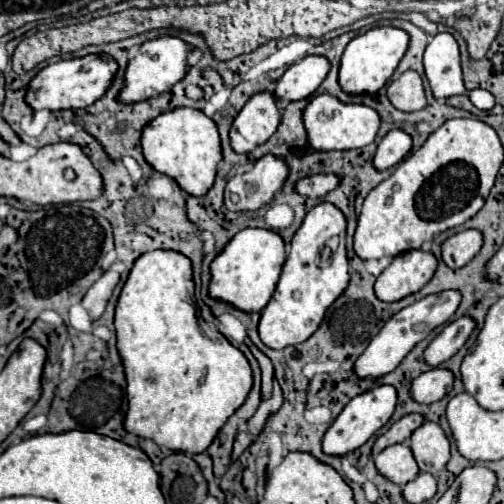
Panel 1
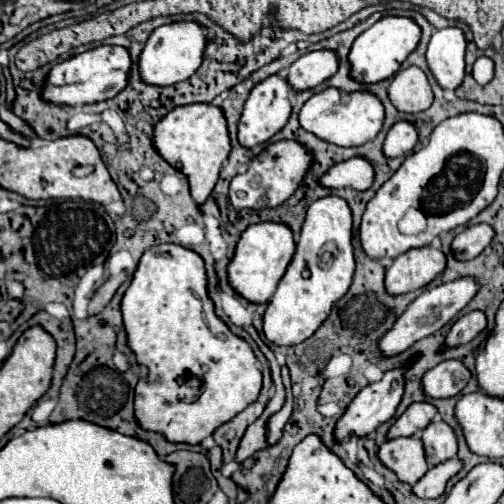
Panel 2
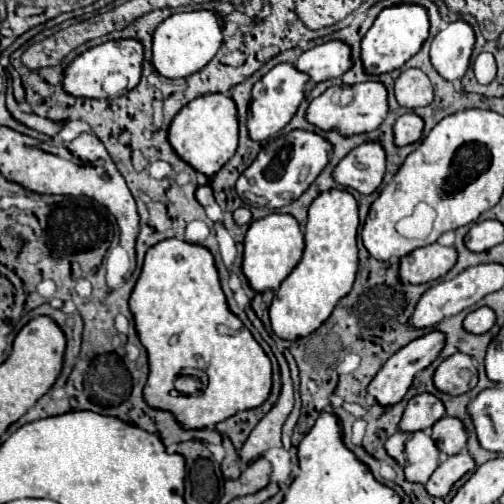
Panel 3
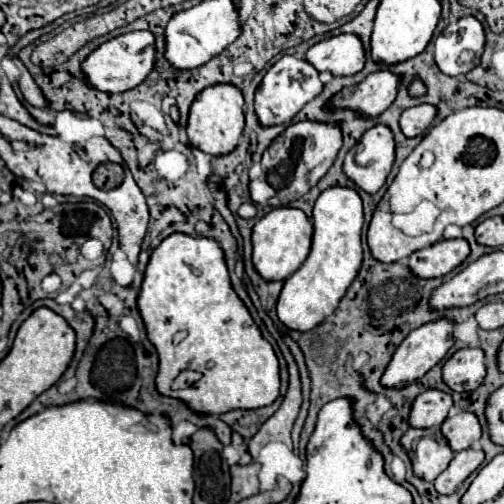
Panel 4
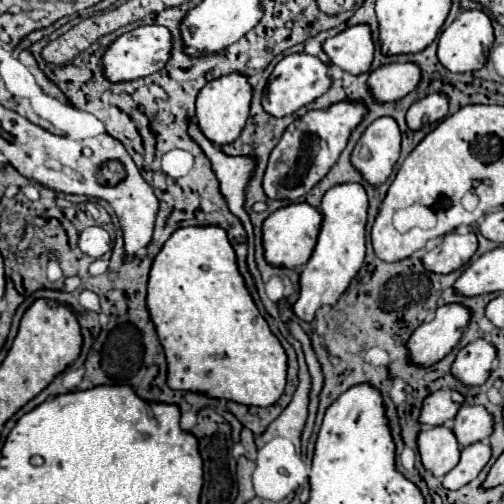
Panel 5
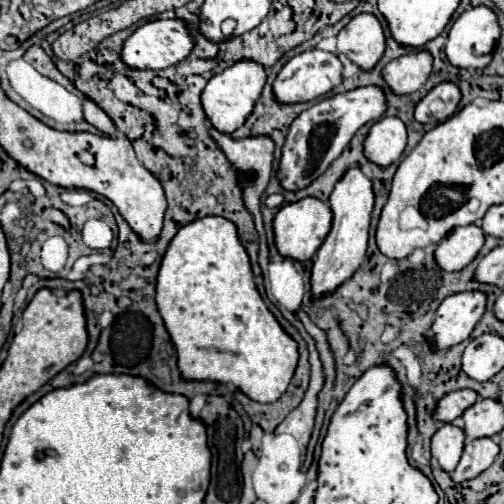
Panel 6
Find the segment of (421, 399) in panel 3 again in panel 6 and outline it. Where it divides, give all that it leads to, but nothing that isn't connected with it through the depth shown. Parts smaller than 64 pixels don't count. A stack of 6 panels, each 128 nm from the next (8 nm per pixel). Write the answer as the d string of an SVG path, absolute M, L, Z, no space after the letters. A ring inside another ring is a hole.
M474 390L448 392L448 396L444 396L436 406L434 416L438 422L452 422L454 418L462 416L464 410L468 410L476 400L478 400L478 394Z

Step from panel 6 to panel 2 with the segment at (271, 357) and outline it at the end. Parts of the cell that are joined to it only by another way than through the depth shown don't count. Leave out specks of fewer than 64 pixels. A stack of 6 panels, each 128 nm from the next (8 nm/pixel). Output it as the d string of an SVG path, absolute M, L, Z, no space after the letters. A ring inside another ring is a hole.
M158 244L148 248L142 254L132 284L122 298L122 314L128 344L136 354L138 364L148 368L148 376L138 382L134 396L136 418L144 430L160 432L170 442L200 444L220 424L256 402L262 390L262 372L256 366L256 356L248 342L236 336L216 315L214 302L208 296L204 260L194 250L180 244ZM188 378L198 378L202 382L202 394L194 402L172 400L172 382L186 382Z

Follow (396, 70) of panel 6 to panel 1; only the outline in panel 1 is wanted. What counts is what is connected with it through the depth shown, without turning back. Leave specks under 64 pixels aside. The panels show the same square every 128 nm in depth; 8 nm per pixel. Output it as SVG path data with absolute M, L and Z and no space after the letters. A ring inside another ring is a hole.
M316 94L304 108L304 126L314 150L352 150L374 142L380 128L380 116L366 104L344 104L332 94Z

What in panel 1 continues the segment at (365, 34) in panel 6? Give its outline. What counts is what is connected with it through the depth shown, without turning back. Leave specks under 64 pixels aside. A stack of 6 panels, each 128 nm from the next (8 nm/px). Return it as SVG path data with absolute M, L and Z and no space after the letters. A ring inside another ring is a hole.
M306 56L282 74L274 92L280 100L290 102L308 98L324 82L328 70L330 62L326 56Z

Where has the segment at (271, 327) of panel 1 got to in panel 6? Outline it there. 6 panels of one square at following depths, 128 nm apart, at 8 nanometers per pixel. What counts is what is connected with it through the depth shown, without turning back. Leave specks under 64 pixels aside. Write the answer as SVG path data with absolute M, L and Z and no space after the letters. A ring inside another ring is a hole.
M350 166L346 174L336 182L330 194L330 208L334 214L332 230L320 246L314 266L312 266L312 292L314 298L320 298L326 292L334 292L344 280L348 280L356 268L362 264L366 246L368 246L368 226L370 214L374 208L374 190L372 180L362 174L360 166Z

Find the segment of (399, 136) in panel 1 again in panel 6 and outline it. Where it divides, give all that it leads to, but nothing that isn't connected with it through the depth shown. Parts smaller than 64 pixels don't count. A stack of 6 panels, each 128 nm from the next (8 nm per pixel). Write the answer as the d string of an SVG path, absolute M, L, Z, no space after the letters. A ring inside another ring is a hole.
M442 82L418 102L414 110L414 118L422 124L440 124L456 112L460 98L462 92L456 84Z

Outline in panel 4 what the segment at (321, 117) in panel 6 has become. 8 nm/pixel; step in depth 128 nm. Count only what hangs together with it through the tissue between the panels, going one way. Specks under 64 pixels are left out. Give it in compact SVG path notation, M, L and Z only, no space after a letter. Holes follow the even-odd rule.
M302 120L290 124L264 152L262 174L250 182L250 196L262 206L286 206L304 196L334 164L338 150L342 148L340 124Z

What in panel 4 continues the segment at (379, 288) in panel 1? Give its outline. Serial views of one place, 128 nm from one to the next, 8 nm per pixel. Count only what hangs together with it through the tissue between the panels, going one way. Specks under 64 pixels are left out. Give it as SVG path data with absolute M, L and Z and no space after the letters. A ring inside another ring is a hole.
M464 238L440 240L410 256L410 268L420 278L438 278L460 266L470 254L470 244Z

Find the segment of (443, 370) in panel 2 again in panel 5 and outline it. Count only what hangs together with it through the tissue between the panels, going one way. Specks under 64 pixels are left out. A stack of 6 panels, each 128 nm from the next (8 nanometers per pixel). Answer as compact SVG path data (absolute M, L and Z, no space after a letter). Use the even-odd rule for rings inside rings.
M484 338L474 340L458 352L452 364L452 374L468 386L480 386L488 380L496 356L498 352L492 342Z

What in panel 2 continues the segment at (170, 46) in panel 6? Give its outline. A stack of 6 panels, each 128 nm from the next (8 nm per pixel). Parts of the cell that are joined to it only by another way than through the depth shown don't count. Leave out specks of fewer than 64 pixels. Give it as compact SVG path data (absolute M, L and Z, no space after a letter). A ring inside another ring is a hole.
M96 46L84 54L72 56L60 64L56 64L44 86L44 100L52 100L54 104L94 104L108 98L114 98L128 84L128 76L132 70L130 52L124 46Z

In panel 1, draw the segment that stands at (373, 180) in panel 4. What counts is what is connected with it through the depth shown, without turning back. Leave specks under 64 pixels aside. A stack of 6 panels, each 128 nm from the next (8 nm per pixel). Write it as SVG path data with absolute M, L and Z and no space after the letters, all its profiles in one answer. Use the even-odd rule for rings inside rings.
M322 174L322 176L308 176L300 180L300 184L296 184L296 190L308 198L320 198L326 192L334 190L338 184L340 178L336 174Z

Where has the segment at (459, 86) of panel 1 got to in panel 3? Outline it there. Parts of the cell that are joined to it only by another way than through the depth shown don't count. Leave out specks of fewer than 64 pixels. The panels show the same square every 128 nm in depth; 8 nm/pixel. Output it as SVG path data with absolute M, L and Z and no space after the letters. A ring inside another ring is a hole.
M456 20L442 28L430 46L430 60L438 74L446 80L458 80L470 66L470 56L476 44L474 30L468 22Z

